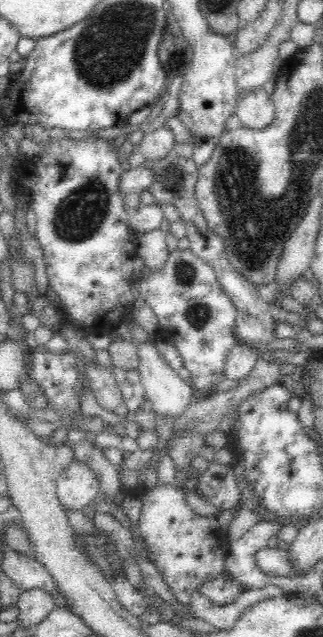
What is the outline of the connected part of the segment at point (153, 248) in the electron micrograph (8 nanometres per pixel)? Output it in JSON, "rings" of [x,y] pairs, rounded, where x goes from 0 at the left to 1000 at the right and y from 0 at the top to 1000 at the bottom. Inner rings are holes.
{"rings":[[[492,359],[430,366],[424,375],[424,402],[443,407],[467,425],[498,422],[523,403],[511,383],[511,367]]]}

